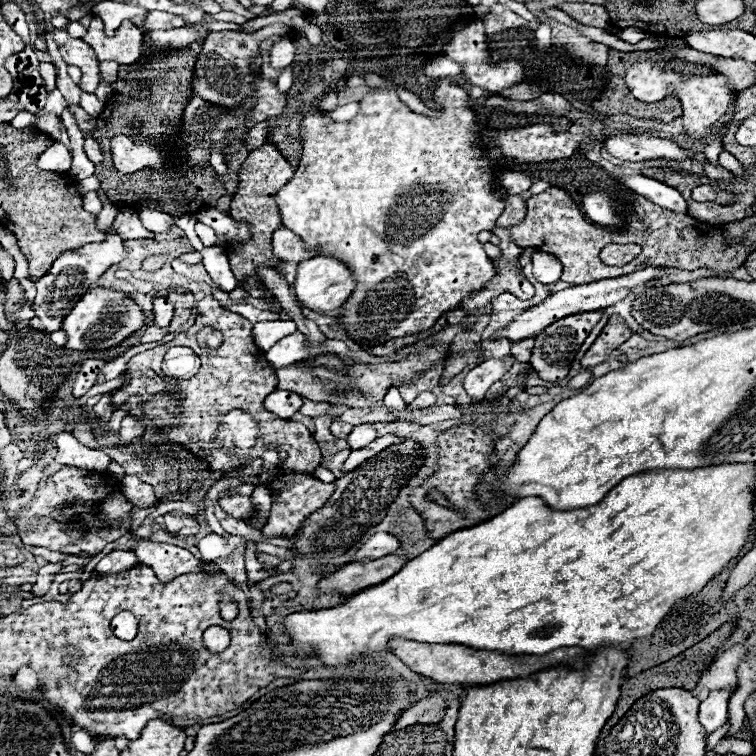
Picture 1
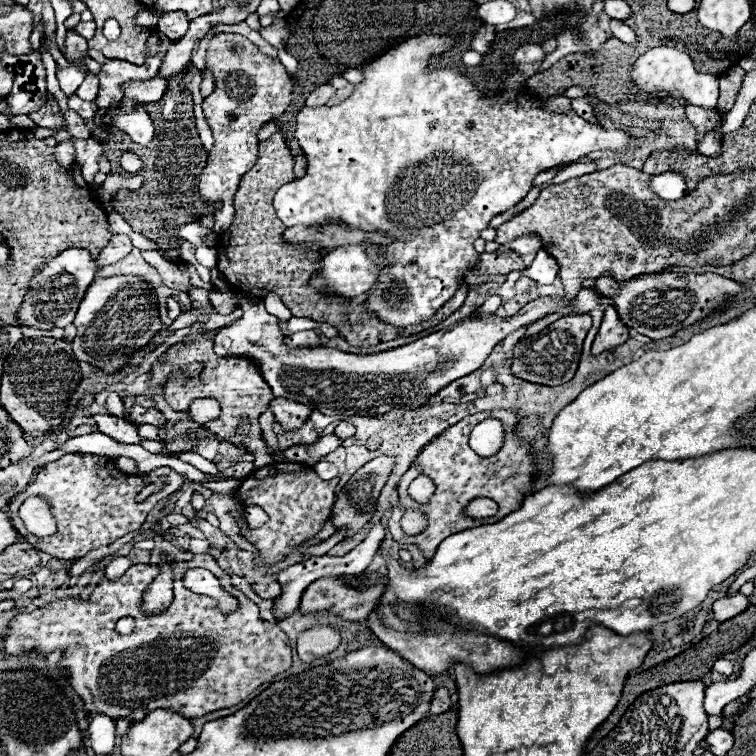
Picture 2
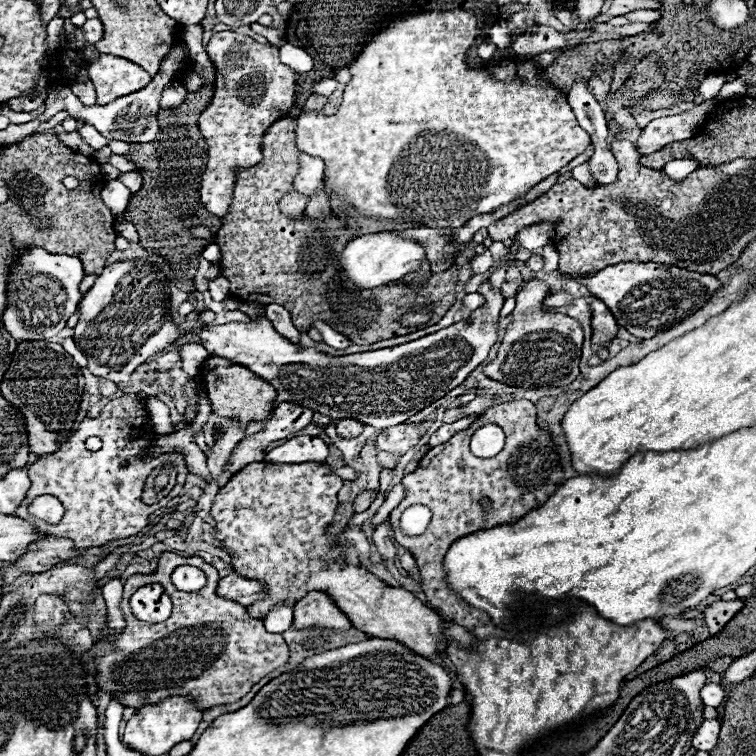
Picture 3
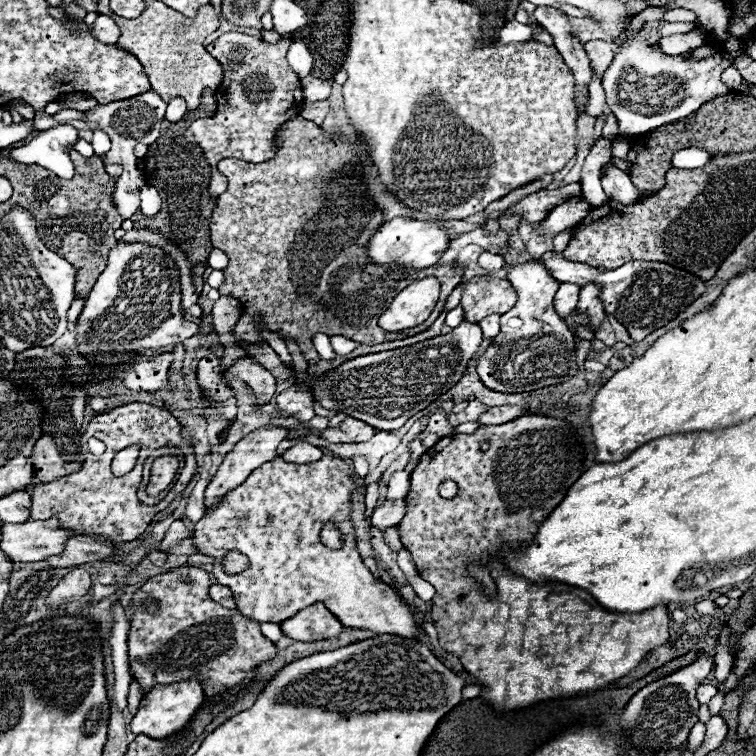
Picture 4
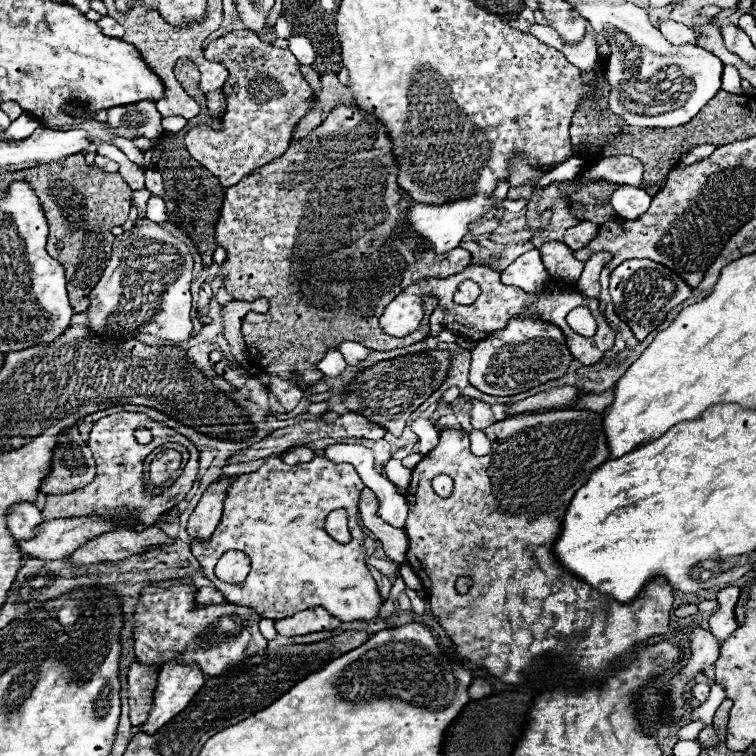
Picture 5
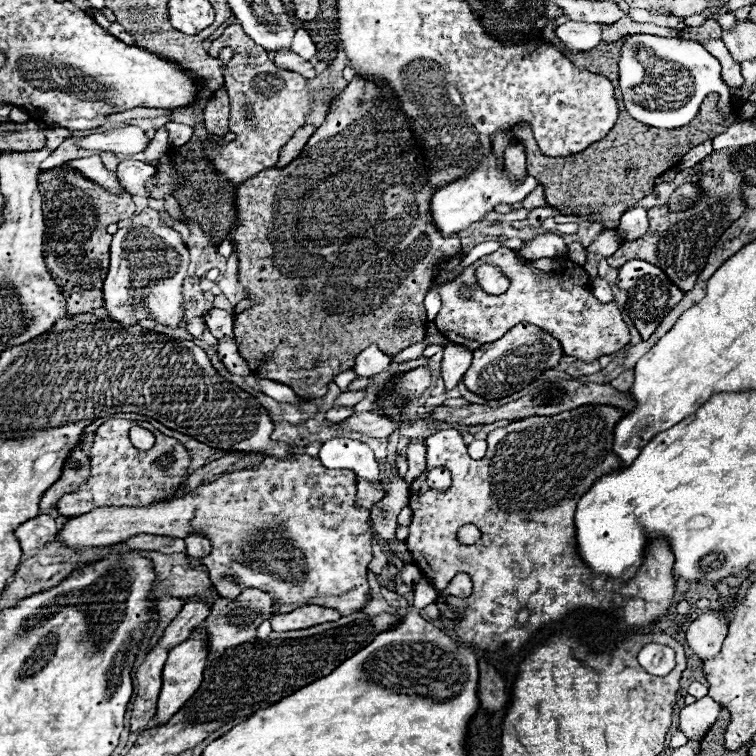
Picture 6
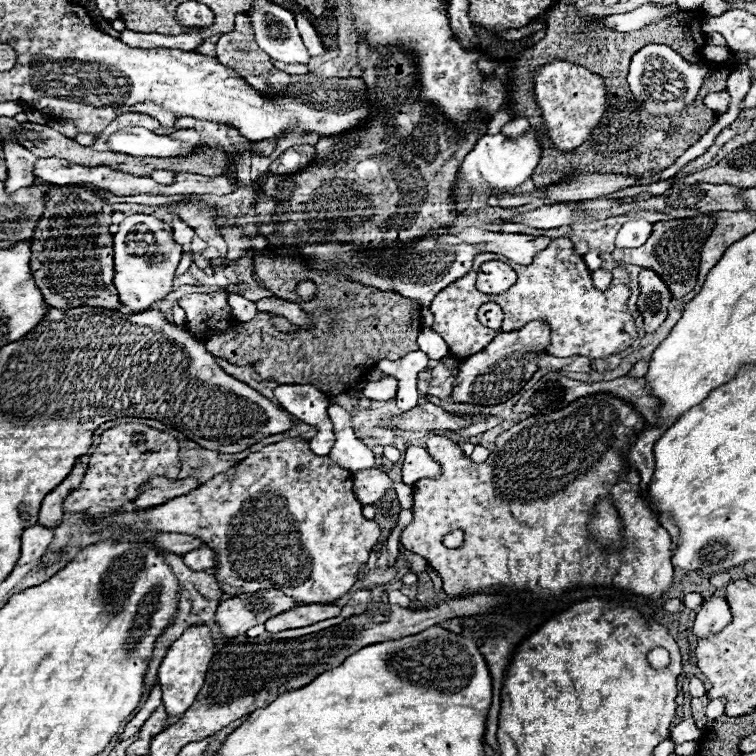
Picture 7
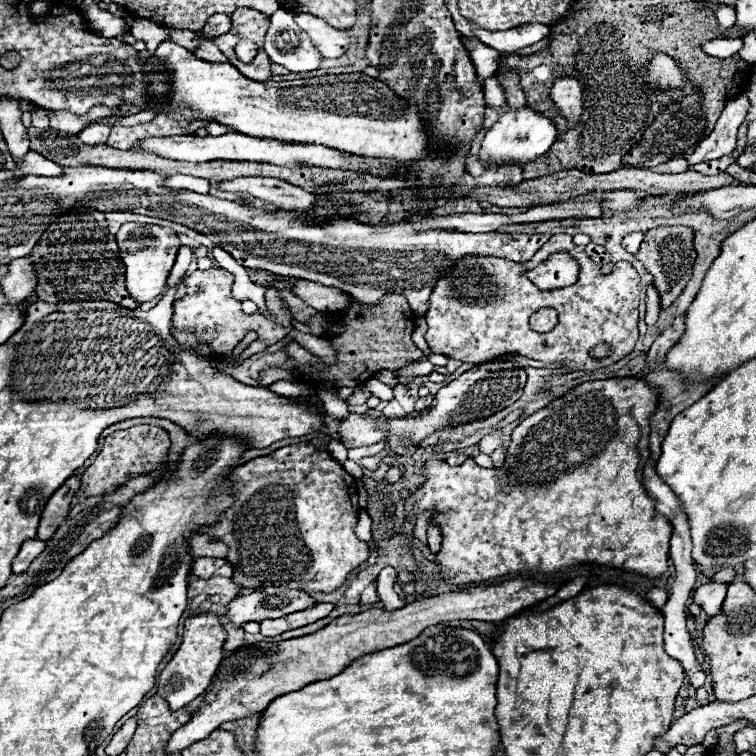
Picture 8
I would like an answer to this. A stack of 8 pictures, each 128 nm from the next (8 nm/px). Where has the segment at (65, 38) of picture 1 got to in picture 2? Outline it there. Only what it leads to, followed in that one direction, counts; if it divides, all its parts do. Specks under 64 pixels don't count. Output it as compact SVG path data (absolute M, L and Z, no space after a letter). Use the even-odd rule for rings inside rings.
M68 30L66 32L66 40L64 40L64 48L66 48L66 60L68 62L74 62L74 64L78 64L78 66L82 66L82 68L86 68L86 58L88 58L88 44L86 44L86 40L80 36L80 34L76 34L74 30ZM86 68L86 78L80 84L80 88L76 90L76 94L82 100L88 100L88 102L92 102L96 98L96 94L98 94L98 78L96 78L96 74L90 74L88 68Z

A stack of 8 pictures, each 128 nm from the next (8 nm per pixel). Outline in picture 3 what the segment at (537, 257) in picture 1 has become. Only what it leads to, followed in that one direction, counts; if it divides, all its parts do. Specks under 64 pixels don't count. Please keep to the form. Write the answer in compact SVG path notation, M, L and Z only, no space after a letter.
M552 244L544 246L542 258L544 258L544 268L542 268L542 272L544 272L544 274L558 270L558 252L556 252L556 248L554 248Z

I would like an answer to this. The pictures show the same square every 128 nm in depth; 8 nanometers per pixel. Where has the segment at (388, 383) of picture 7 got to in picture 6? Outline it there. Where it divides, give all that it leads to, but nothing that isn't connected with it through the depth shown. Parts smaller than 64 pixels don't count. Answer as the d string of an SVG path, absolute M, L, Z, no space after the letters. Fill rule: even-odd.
M424 341L417 343L417 344L414 344L412 346L404 349L400 353L398 353L397 355L395 355L392 359L392 361L394 363L400 363L400 362L407 362L407 361L416 359L419 356L421 356L423 350L426 347L427 347L427 345L425 344ZM360 390L360 392L342 392L336 400L334 400L334 406L336 408L340 408L340 406L354 406L356 402L360 402L362 398L364 398L364 390Z

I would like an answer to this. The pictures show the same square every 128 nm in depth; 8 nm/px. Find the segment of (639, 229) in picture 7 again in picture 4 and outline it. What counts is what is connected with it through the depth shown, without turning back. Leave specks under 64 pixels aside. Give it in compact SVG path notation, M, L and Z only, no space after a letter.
M608 162L604 166L604 174L602 174L602 186L604 192L608 194L608 198L614 198L622 204L632 204L638 198L642 198L642 192L630 182L630 176L622 170L618 170L612 162Z

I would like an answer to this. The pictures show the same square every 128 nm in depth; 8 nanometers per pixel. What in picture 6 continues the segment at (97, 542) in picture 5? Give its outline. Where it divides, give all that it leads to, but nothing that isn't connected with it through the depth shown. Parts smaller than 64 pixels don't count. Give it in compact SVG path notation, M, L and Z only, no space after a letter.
M136 534L128 540L124 540L122 546L128 548L128 550L146 550L146 552L164 552L164 554L182 552L186 548L182 538L152 536L152 534Z

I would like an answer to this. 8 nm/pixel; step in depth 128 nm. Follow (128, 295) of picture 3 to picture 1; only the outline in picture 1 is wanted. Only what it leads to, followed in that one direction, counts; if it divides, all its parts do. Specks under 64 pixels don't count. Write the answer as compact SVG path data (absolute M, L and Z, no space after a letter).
M94 288L84 294L72 308L72 312L62 320L60 330L66 332L68 342L66 348L72 350L106 350L110 346L120 344L124 338L132 336L138 328L146 324L146 316L142 310L122 292L106 290L106 288Z

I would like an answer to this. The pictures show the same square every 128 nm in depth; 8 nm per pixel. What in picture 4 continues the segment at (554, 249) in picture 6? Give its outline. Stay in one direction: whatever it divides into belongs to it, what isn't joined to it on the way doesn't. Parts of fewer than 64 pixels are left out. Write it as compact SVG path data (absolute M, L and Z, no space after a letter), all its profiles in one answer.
M546 252L540 256L540 262L546 266L546 270L552 274L552 278L556 278L558 282L570 282L570 284L578 284L578 286L584 286L588 282L596 282L600 286L600 294L602 294L602 304L606 308L608 314L612 314L628 332L630 336L640 342L644 340L650 332L666 326L670 320L674 320L680 312L684 312L696 298L700 298L700 294L704 294L706 290L706 282L702 282L700 278L692 276L690 272L684 272L680 268L674 268L670 264L664 264L664 262L644 262L644 260L632 260L632 262L626 262L624 266L616 268L616 270L604 270L600 272L598 268L592 268L592 266L582 266L580 262L570 262L570 260L564 260L562 254L558 252Z

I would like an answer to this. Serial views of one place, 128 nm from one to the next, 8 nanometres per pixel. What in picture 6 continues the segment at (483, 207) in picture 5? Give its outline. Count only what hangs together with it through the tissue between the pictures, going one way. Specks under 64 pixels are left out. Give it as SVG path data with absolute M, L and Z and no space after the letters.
M490 154L474 172L470 172L470 174L458 178L456 182L434 192L434 196L430 200L432 222L436 222L436 230L440 230L440 234L444 234L444 238L448 238L452 234L460 234L472 222L482 220L498 204L510 204L510 206L520 204L538 184L540 182L532 176L526 176L526 180L522 180L522 184L512 184L504 170L502 172L496 170L496 156Z

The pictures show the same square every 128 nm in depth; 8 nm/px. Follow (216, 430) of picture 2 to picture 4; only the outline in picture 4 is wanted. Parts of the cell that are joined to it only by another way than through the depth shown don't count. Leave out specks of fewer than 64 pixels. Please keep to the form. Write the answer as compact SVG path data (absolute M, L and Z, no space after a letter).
M238 360L234 366L230 366L224 372L224 380L226 380L226 384L230 384L234 380L246 382L254 390L254 396L256 396L254 408L262 408L276 394L274 376L264 366L260 366L252 360Z

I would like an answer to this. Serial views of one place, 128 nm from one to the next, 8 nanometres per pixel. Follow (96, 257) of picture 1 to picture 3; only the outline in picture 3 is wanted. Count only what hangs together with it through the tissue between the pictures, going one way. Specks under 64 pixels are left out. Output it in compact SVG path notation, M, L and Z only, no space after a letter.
M42 248L26 250L16 266L12 268L8 282L8 306L2 314L6 330L16 338L16 342L44 340L56 336L66 320L76 312L80 294L80 282L84 278L84 268L80 258L68 254L50 254Z

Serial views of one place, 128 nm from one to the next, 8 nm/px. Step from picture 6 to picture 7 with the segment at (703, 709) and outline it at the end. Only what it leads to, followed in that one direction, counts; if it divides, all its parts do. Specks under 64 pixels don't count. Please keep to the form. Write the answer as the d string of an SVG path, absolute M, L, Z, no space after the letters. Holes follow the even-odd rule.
M712 700L708 706L706 706L706 712L704 712L704 716L706 718L710 718L710 720L716 720L718 716L722 716L724 714L724 700ZM694 716L690 718L684 718L682 722L678 722L672 732L670 732L670 738L676 742L676 744L682 744L686 740L700 740L704 734L704 730L700 730L694 722Z

